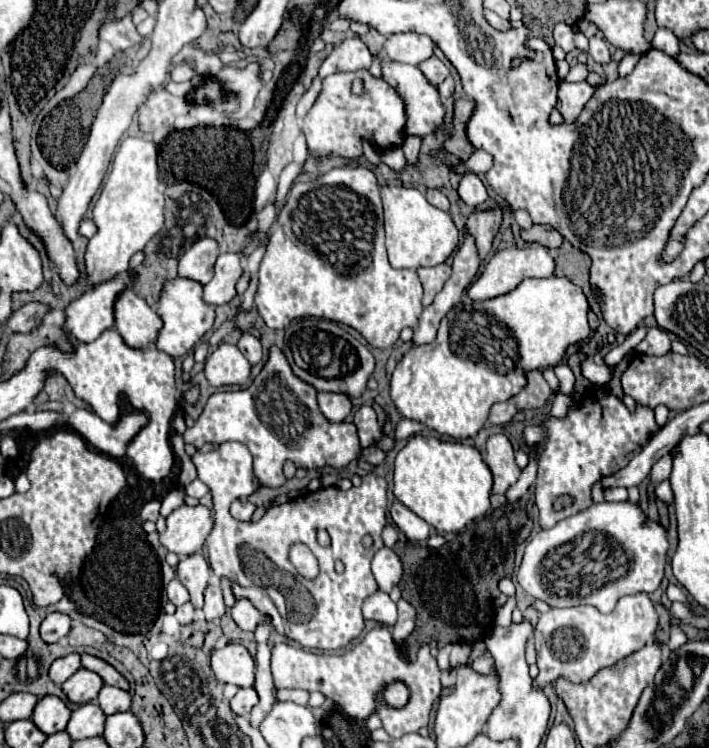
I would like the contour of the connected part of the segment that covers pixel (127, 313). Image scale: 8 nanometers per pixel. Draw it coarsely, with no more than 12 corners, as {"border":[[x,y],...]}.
{"border":[[130,288],[118,296],[116,330],[126,346],[158,340],[160,316]]}

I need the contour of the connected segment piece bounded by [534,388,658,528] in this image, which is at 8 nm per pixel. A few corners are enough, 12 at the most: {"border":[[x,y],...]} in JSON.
{"border":[[592,388],[548,418],[534,492],[542,528],[586,510],[656,430]]}

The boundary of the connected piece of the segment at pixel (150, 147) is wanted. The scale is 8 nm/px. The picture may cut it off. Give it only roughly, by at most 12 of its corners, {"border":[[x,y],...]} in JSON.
{"border":[[124,138],[92,214],[88,288],[164,226],[152,142]]}

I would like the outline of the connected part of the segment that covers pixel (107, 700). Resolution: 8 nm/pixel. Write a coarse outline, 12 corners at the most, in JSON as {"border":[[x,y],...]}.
{"border":[[104,686],[98,704],[104,714],[126,712],[132,696],[126,690]]}

